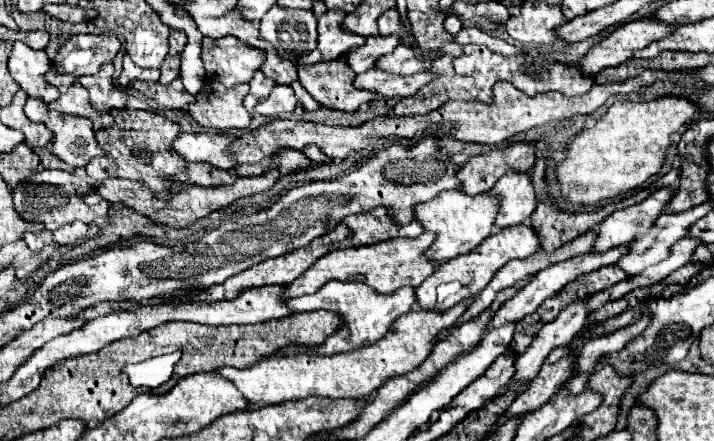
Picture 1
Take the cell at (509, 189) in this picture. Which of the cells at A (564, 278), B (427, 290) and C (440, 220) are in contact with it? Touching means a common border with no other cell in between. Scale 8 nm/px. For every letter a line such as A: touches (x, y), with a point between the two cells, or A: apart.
A: apart
B: touches (510, 226)
C: touches (498, 208)

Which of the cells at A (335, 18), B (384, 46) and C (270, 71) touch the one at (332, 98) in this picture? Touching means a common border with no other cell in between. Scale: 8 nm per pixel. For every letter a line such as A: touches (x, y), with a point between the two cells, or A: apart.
A: touches (322, 61)
B: touches (349, 65)
C: touches (297, 73)

